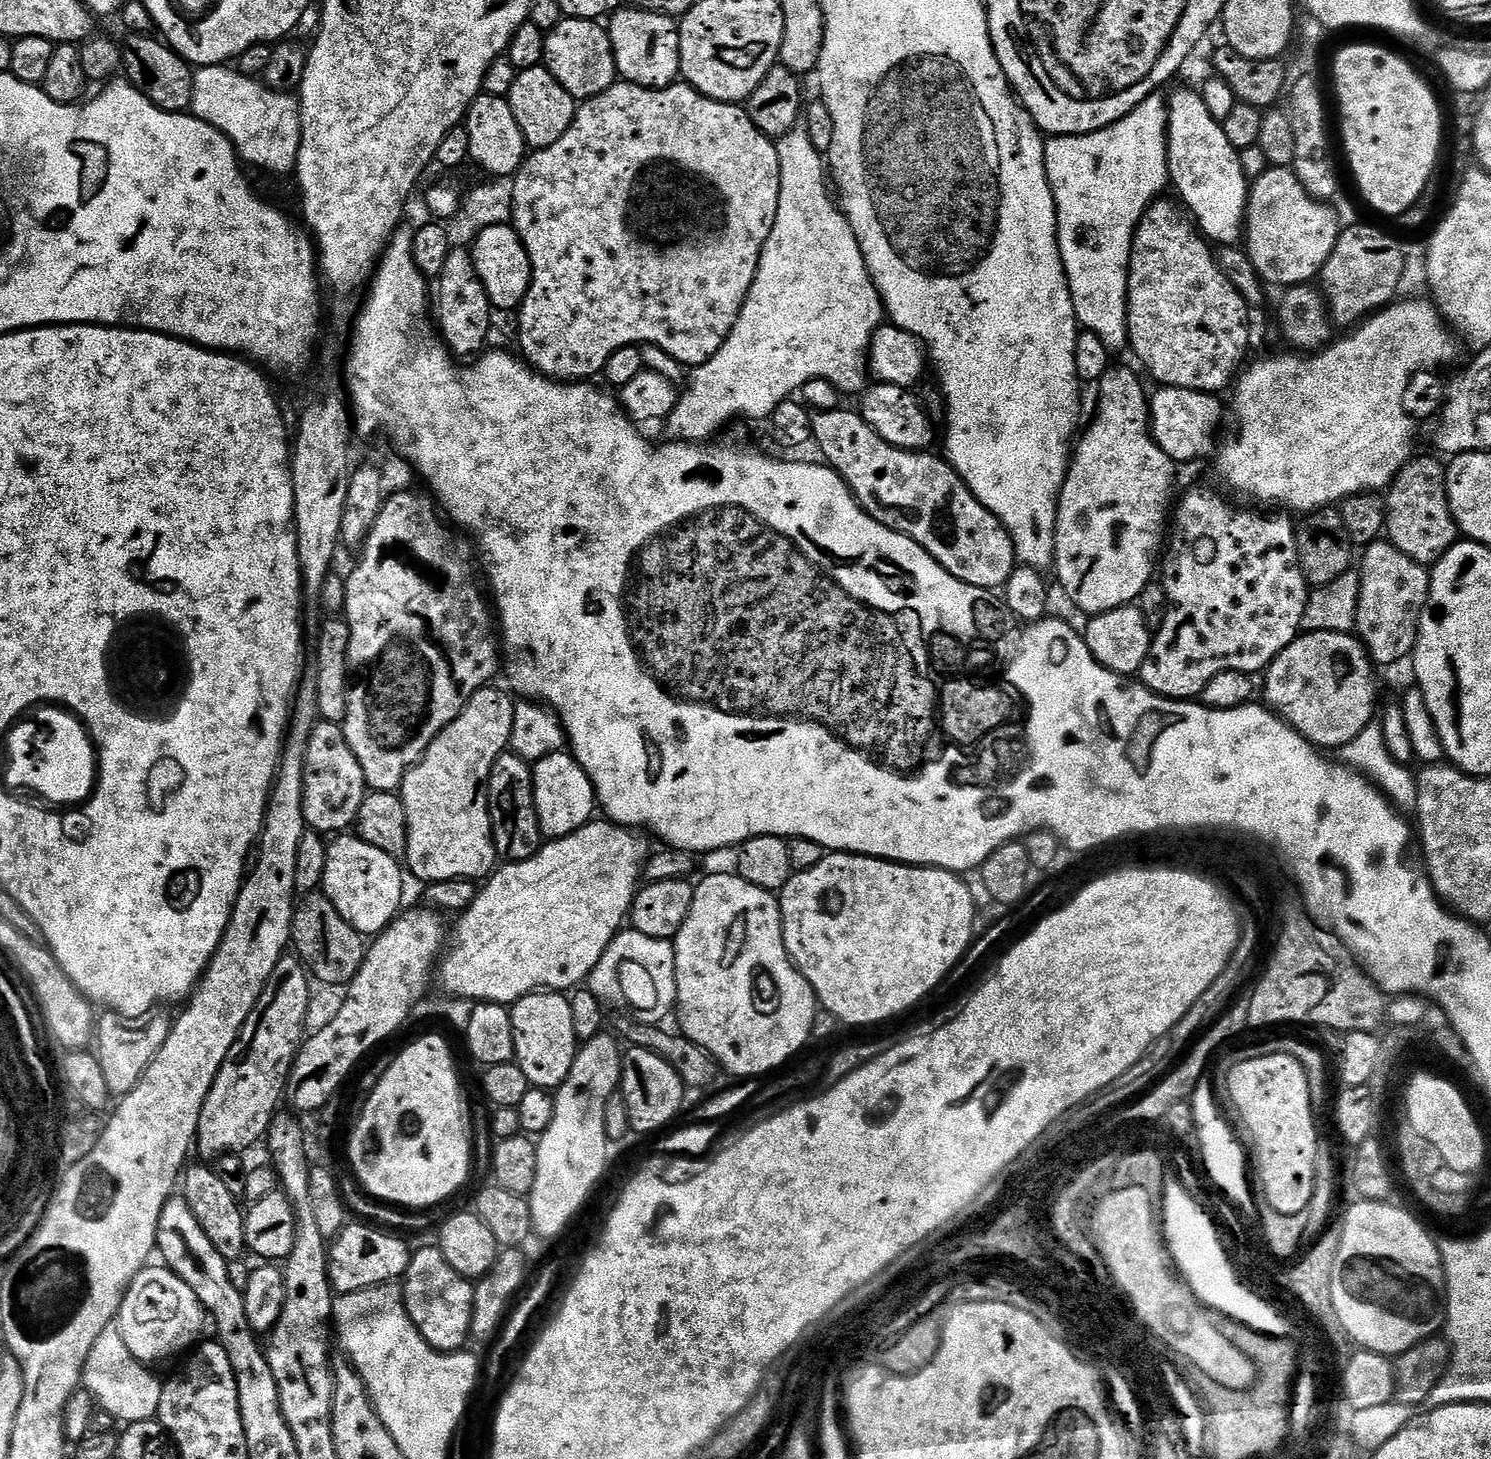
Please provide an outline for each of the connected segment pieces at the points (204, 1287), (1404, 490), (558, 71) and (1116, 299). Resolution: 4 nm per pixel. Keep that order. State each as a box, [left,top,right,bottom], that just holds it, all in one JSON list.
[[154,1199,262,1372],[1382,459,1458,566],[543,18,618,102],[1042,94,1169,350]]

